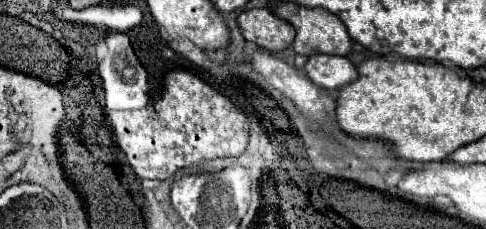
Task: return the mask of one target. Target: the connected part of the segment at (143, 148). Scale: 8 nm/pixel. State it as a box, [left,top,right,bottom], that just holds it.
[108,69,248,179]

